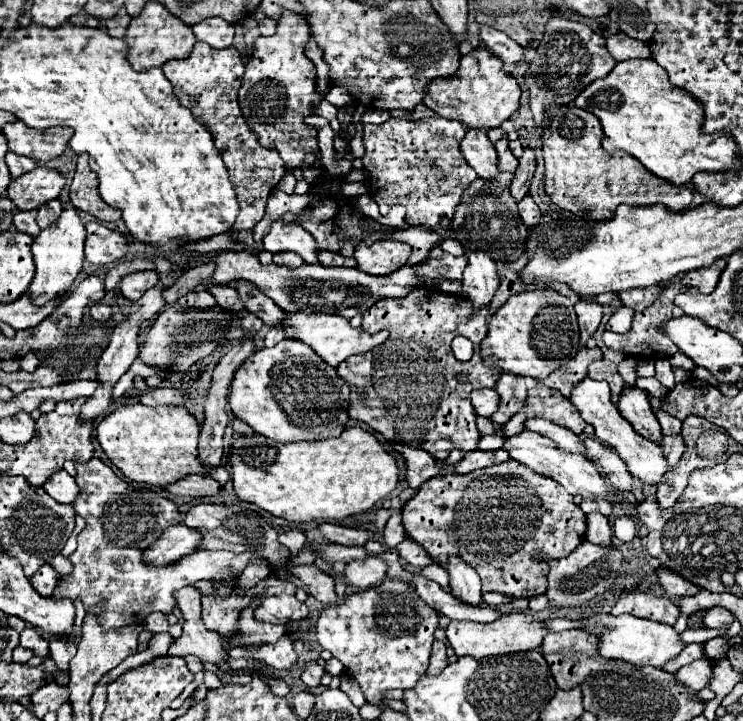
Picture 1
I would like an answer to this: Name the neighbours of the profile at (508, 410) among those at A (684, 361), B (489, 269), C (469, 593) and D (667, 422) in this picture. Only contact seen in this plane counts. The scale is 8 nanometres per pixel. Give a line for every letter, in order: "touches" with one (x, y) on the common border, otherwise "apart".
A: apart
B: apart
C: apart
D: apart

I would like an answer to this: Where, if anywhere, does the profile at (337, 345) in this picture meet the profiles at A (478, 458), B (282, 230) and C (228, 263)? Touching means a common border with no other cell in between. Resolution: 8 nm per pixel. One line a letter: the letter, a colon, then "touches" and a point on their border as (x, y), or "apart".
A: apart
B: apart
C: touches (318, 312)

